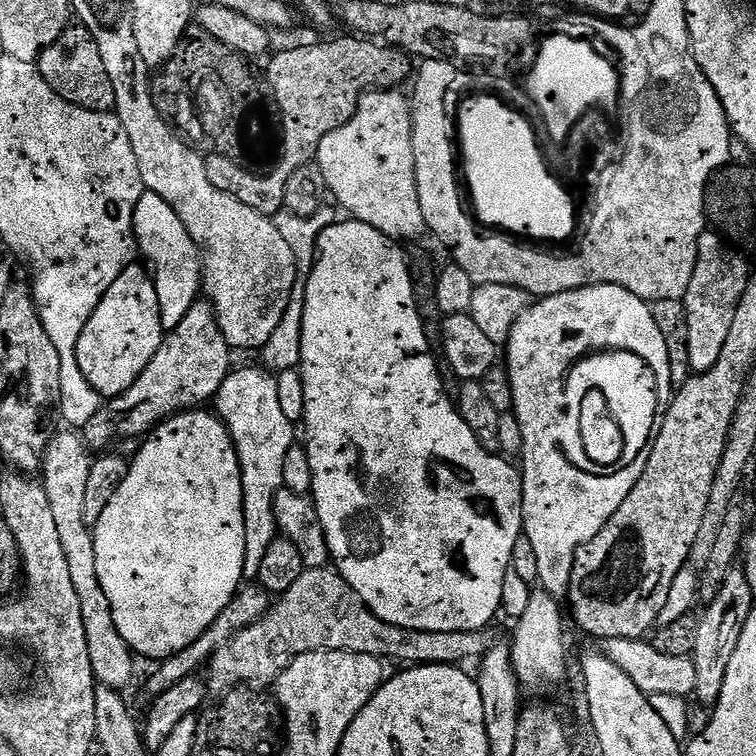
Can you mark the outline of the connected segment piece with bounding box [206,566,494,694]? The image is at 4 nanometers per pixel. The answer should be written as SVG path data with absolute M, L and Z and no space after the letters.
M335 567L305 568L304 573L273 603L265 616L258 622L246 626L234 638L230 638L224 646L213 653L206 664L206 688L209 693L223 694L241 686L271 685L302 654L311 652L353 652L354 654L370 654L379 656L381 661L388 659L401 660L401 665L415 666L417 664L454 664L463 665L463 660L479 661L490 650L494 642L491 631L459 632L458 630L406 630L402 626L394 626L390 622L382 622L378 614L374 614L354 594L354 590L342 578Z

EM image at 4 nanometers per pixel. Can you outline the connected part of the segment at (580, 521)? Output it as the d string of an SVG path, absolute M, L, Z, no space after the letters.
M595 284L589 288L579 288L537 299L514 322L508 335L506 351L508 351L506 367L512 391L512 412L518 418L518 426L522 426L522 450L518 457L522 482L522 518L524 519L522 534L530 538L530 546L534 549L534 558L538 562L539 587L552 596L564 598L568 595L576 552L586 542L590 542L590 538L594 538L594 534L598 534L598 530L602 530L606 522L610 522L614 510L618 510L618 506L626 502L630 490L634 490L638 478L642 478L642 470L646 470L650 450L658 438L658 430L662 426L664 415L674 395L674 385L670 378L670 362L666 358L666 342L658 331L658 325L654 323L654 314L649 301L630 294L630 290L622 286Z

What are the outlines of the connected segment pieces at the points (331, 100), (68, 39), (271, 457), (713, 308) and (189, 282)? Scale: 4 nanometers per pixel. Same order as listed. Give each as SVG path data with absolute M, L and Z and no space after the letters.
M344 35L348 36L328 40L325 44L288 48L269 62L266 83L276 105L282 136L284 132L280 161L269 176L259 176L259 171L235 164L230 158L209 155L204 162L206 178L210 178L210 182L222 190L222 194L238 198L242 206L250 206L250 210L258 210L258 214L276 218L279 212L285 211L284 195L290 174L315 161L322 138L350 122L356 112L356 103L365 91L392 90L400 86L408 75L408 79L413 75L414 64L408 53L372 38Z
M83 26L65 28L64 33L41 52L38 67L42 78L46 78L50 90L66 98L66 102L82 106L82 110L91 112L112 112L115 109L114 82L110 82L110 74L106 74L102 50L98 50L98 42L94 42L88 28Z
M239 368L229 372L226 382L222 382L214 398L214 411L228 428L238 454L246 518L244 580L252 582L260 575L267 547L278 536L274 498L284 487L282 465L297 440L296 432L292 429L295 428L294 421L286 418L280 405L275 375L264 368Z
M705 230L698 238L696 265L694 274L690 278L690 286L684 295L684 309L686 310L686 342L688 343L688 367L693 373L705 372L714 366L718 354L722 352L722 345L730 334L730 325L734 322L734 310L738 310L738 302L748 285L750 269L748 264L735 252L729 241L715 230Z
M147 190L142 194L142 198L134 210L132 230L138 241L139 255L144 255L152 263L151 271L154 273L158 290L162 326L166 330L178 326L178 322L182 322L182 318L186 318L186 310L190 310L190 306L202 292L202 250L194 242L190 230L186 230L182 218L174 210L174 206L170 206L170 202L166 202L166 198Z

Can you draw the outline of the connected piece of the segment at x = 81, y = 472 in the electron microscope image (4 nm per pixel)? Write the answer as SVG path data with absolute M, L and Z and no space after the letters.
M76 430L57 431L48 443L42 461L42 483L46 498L50 498L50 511L58 529L58 538L66 554L70 575L74 578L74 590L82 606L82 626L86 626L86 647L90 650L90 666L94 666L97 685L124 690L132 680L134 653L114 626L114 614L110 610L110 598L98 582L98 558L94 554L93 529L86 522L86 481L90 479L93 457Z

